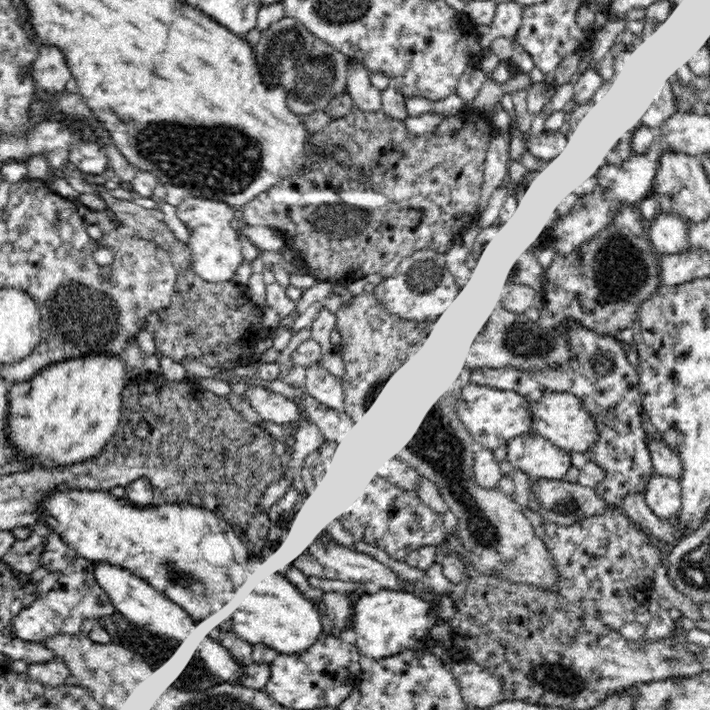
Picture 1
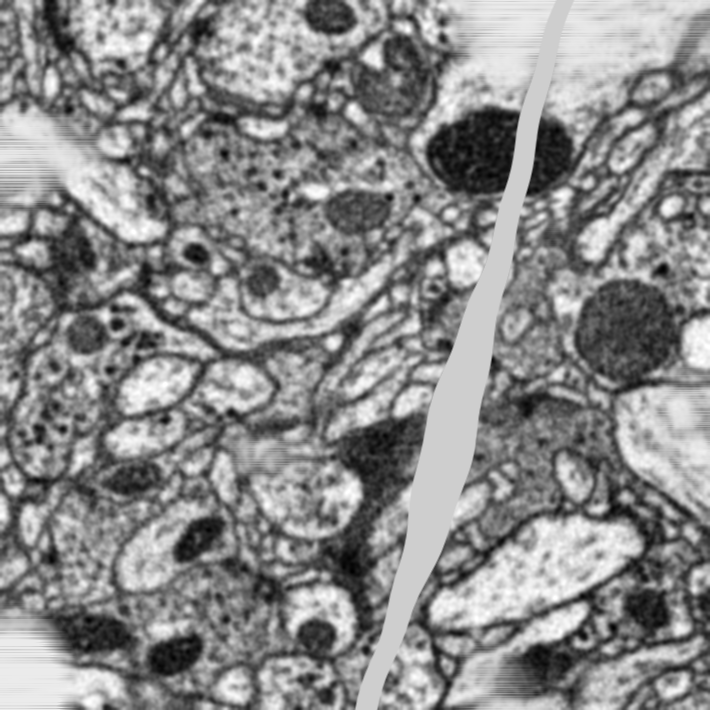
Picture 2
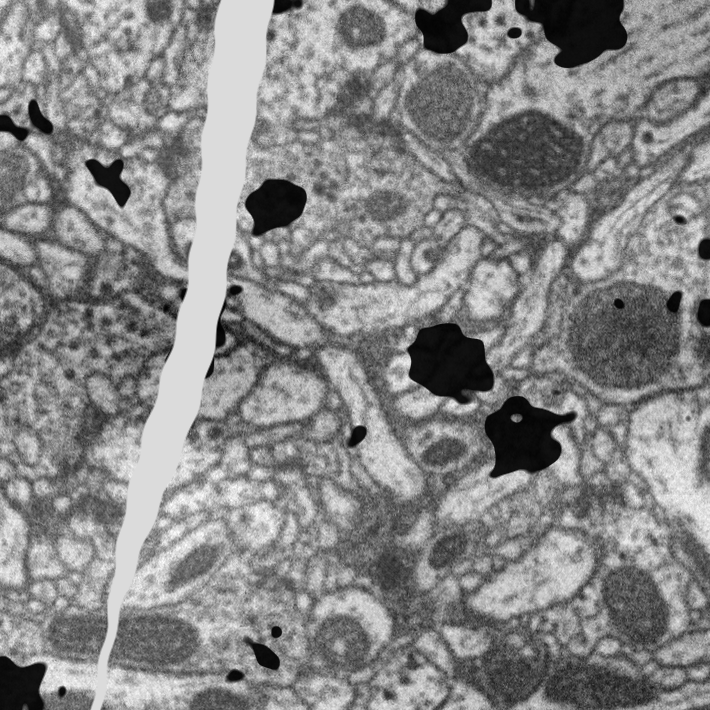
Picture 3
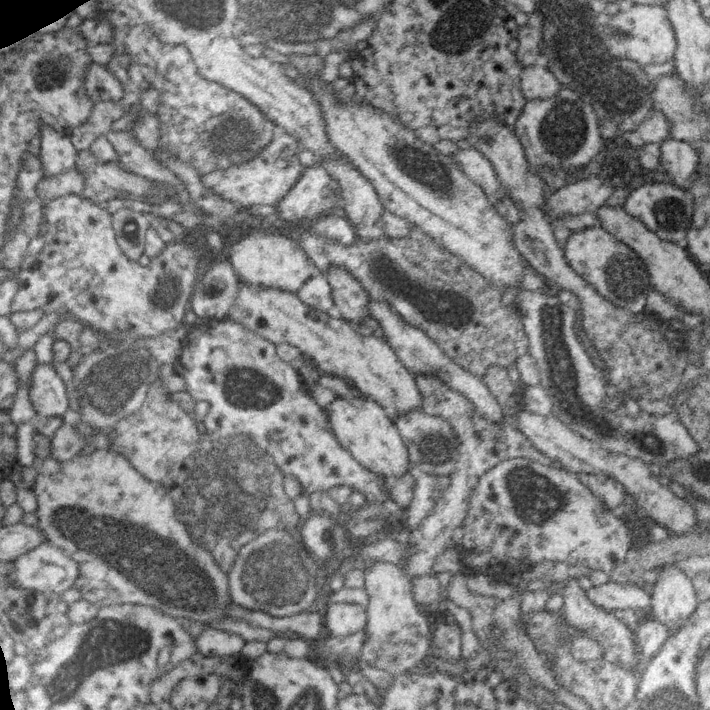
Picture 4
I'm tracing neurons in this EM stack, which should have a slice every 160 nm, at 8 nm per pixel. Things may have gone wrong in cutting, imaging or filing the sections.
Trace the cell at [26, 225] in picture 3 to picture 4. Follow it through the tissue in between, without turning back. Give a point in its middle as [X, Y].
[343, 621]

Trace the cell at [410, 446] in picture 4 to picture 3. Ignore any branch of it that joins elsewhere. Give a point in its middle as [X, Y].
[235, 461]

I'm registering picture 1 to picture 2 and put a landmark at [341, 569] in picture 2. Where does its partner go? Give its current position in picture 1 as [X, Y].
[360, 578]

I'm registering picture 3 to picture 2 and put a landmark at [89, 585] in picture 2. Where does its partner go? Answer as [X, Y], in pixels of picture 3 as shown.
[104, 586]

